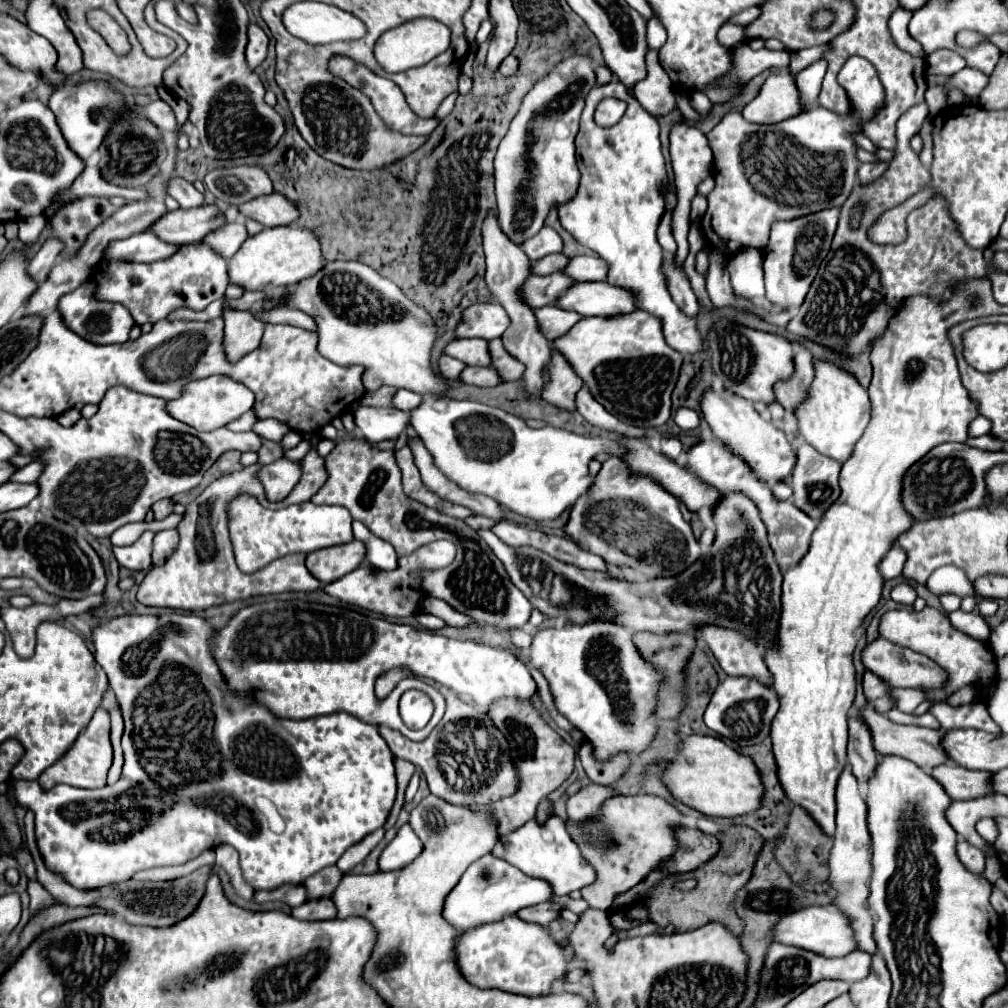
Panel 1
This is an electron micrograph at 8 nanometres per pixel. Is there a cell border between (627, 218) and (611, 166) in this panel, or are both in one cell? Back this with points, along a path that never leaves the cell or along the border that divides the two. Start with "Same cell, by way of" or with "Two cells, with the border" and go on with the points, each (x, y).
Same cell, by way of (615, 210)

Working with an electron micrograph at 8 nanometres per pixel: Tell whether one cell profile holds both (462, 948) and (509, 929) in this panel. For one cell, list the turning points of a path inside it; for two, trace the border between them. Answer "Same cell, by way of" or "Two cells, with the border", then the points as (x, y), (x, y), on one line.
Same cell, by way of (489, 940)

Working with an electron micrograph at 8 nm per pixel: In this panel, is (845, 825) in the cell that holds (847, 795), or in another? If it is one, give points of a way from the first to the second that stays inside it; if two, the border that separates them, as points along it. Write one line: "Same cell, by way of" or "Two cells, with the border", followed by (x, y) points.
Same cell, by way of (845, 810)

